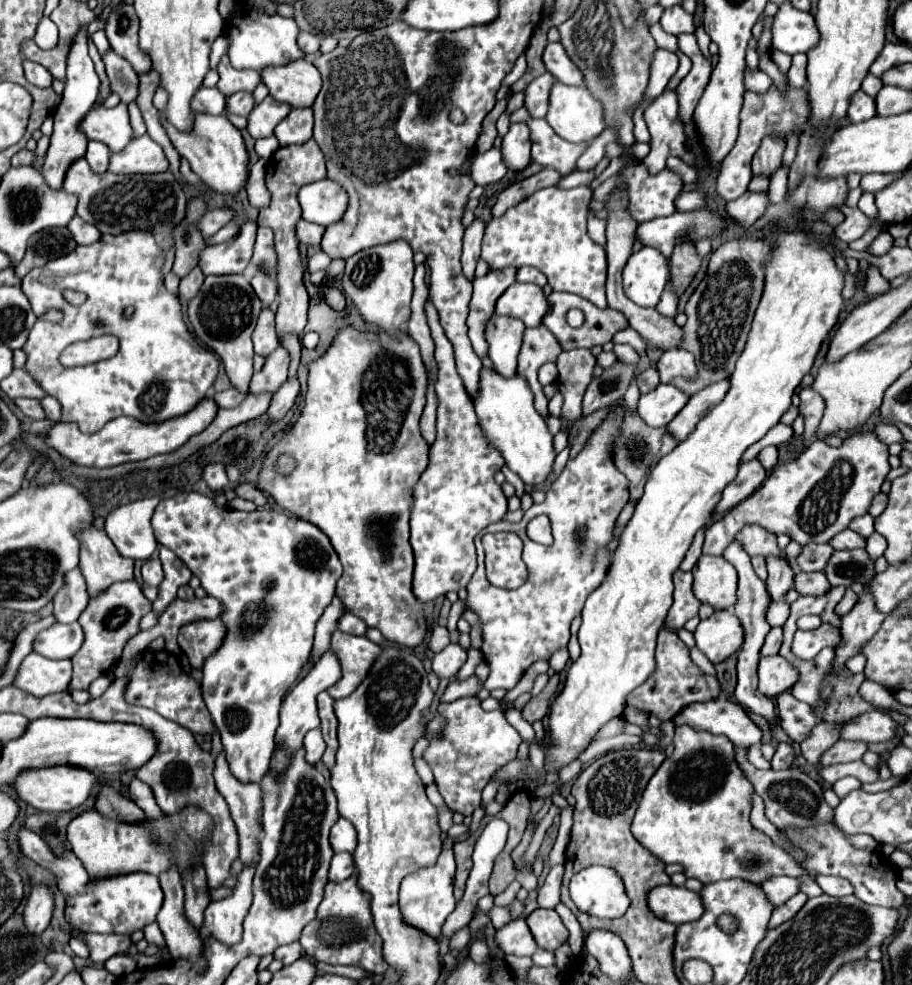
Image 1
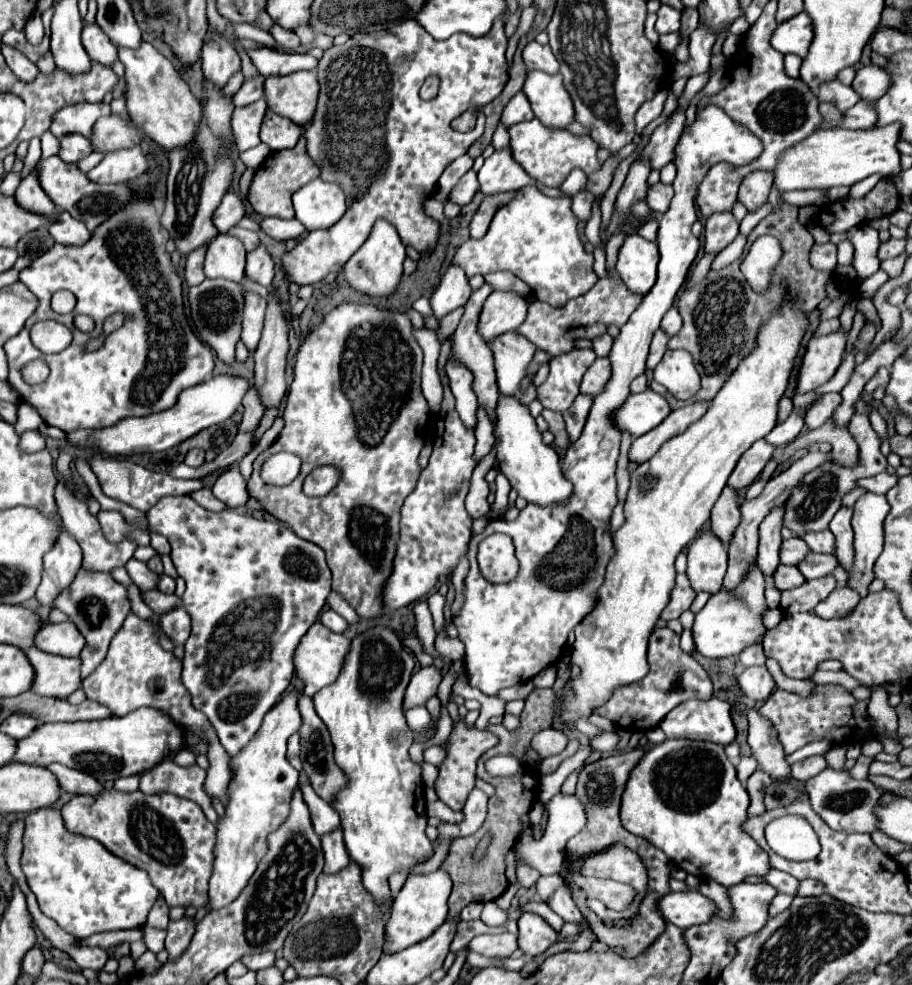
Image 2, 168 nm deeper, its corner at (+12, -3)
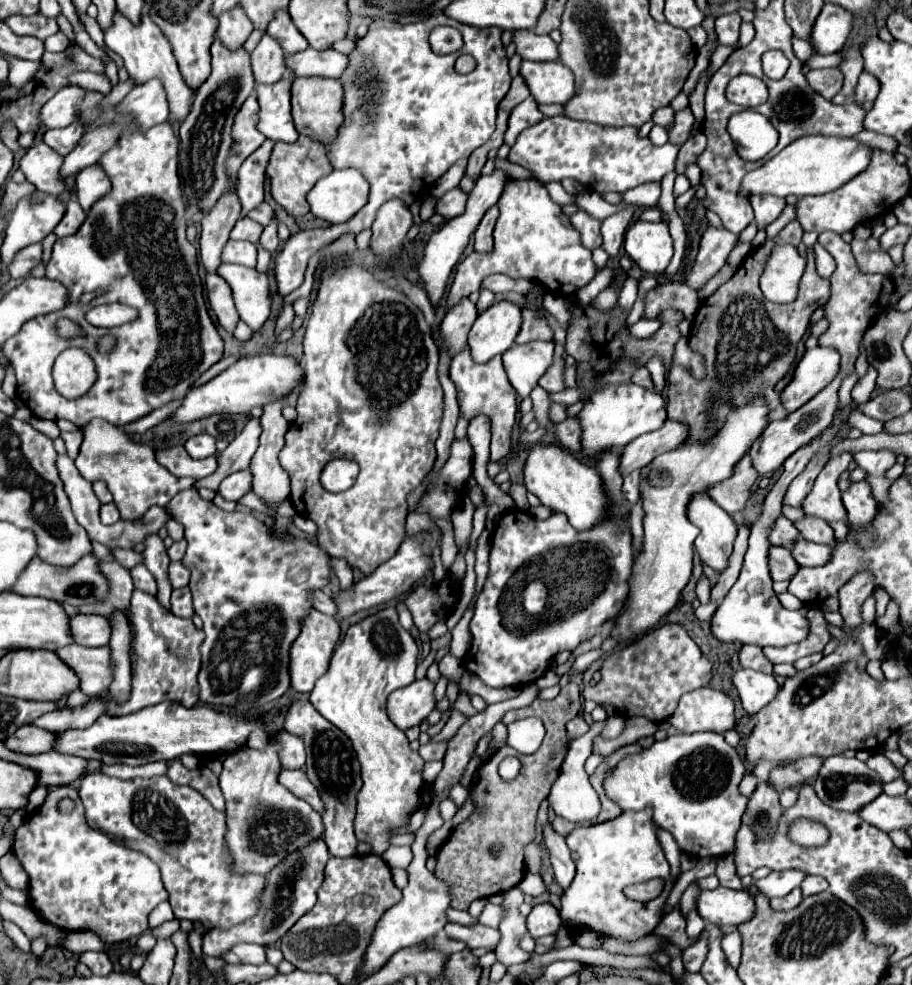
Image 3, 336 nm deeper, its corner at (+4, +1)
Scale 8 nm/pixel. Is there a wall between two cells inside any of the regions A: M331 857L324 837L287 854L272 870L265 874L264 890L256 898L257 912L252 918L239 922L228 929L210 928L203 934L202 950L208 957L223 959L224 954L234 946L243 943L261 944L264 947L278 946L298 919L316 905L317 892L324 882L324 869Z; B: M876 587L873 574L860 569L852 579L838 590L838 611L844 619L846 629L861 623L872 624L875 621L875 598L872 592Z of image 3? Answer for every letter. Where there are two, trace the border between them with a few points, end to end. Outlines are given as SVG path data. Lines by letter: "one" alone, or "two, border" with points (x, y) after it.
A: one
B: two, border (871, 595), (860, 607), (860, 619), (863, 622)

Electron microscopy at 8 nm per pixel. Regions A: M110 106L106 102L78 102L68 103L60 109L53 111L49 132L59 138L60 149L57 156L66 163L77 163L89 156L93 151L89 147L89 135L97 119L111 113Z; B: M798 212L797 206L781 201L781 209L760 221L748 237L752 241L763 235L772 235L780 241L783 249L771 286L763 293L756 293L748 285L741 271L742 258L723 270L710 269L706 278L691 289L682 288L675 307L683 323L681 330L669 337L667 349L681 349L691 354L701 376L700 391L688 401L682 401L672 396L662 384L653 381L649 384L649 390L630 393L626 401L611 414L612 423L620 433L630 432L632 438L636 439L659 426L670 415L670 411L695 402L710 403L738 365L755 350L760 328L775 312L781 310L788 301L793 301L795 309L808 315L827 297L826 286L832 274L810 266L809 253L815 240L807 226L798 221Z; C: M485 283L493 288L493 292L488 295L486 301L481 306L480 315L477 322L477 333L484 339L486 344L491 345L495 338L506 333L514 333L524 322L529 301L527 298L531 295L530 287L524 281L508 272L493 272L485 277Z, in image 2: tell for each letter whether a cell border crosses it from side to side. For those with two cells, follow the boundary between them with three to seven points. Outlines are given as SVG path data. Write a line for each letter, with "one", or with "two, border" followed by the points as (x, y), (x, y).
A: two, border (88, 138), (82, 133), (73, 130), (64, 134), (59, 139)
B: two, border (649, 389), (651, 388), (659, 393), (666, 400), (671, 410)
C: two, border (493, 291), (506, 290), (526, 298)

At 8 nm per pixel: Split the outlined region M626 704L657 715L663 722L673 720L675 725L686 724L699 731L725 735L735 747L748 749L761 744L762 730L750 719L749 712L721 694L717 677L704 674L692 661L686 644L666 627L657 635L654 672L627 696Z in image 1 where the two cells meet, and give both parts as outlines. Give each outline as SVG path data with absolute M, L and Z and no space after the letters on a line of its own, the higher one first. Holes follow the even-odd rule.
M663 627L657 635L654 672L645 683L636 687L626 698L626 704L640 708L647 714L657 715L660 720L673 720L680 711L692 704L712 701L721 696L717 677L704 674L692 661L689 648L676 632Z
M727 696L692 704L673 718L675 725L686 724L692 729L725 735L735 747L748 749L759 746L762 730L750 719L749 712Z

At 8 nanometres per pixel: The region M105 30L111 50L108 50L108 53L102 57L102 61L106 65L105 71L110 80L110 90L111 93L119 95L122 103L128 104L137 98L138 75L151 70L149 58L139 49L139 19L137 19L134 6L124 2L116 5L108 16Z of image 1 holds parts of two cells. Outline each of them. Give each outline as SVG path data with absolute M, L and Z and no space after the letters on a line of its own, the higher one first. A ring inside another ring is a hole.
M122 2L108 16L105 34L113 54L132 66L138 75L151 70L149 58L139 49L139 19L134 6Z
M112 50L102 57L104 65L106 65L106 75L110 80L111 93L119 95L121 102L128 104L134 101L138 95L138 74L132 70L124 59L118 55L113 54Z

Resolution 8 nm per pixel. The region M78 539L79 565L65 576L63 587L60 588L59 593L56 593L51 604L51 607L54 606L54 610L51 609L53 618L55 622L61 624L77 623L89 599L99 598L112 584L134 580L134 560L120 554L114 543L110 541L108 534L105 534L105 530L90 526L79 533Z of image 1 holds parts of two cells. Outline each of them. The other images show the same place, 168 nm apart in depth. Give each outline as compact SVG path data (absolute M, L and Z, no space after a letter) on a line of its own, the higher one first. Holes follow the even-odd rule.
M90 526L79 533L79 565L89 599L102 596L112 584L134 580L134 560L123 557L105 530Z
M77 568L68 572L64 578L63 587L56 593L55 599L51 604L51 609L55 622L61 624L77 623L84 608L89 603L87 587L85 587L84 578Z

